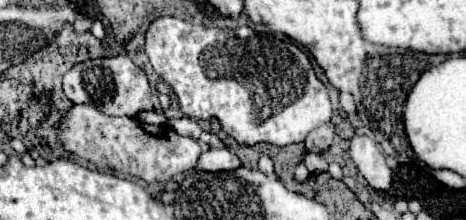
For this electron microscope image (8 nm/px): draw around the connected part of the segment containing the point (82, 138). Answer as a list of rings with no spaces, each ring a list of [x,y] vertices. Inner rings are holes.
[[[72,106],[64,112],[58,138],[68,152],[74,152],[100,168],[142,178],[148,184],[164,184],[180,172],[194,170],[200,158],[200,144],[176,134],[170,126],[150,126],[138,118],[106,116],[94,106]]]

